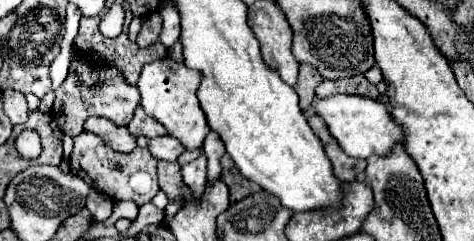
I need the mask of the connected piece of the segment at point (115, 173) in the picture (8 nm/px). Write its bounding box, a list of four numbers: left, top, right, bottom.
[70,132,158,206]

